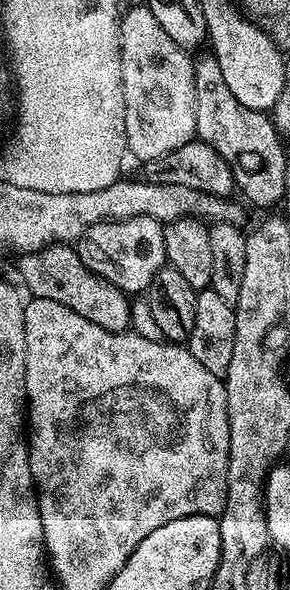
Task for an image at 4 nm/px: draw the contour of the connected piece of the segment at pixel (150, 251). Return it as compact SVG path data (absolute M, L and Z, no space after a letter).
M149 216L129 220L103 220L90 226L75 245L82 262L95 276L118 286L126 294L143 293L150 286L154 274L166 264L164 225Z

